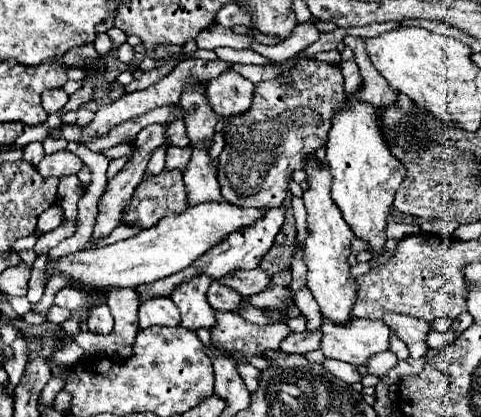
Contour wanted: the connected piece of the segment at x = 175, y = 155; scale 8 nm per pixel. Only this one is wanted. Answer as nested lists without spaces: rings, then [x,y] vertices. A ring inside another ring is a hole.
[[[171,145],[171,147],[167,149],[167,163],[165,163],[165,167],[167,167],[167,169],[177,169],[177,167],[181,167],[181,169],[185,171],[189,159],[191,159],[191,147],[181,149],[181,147]]]

